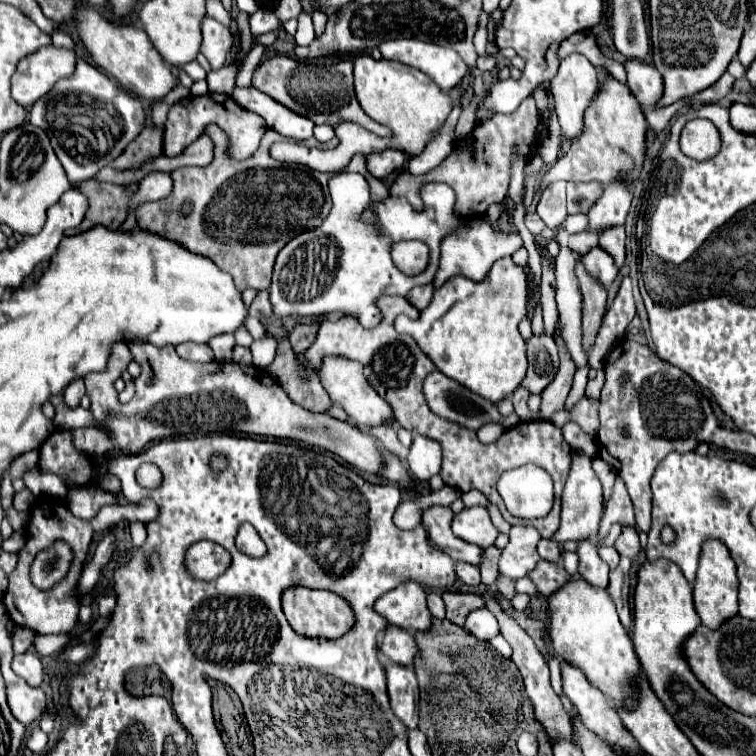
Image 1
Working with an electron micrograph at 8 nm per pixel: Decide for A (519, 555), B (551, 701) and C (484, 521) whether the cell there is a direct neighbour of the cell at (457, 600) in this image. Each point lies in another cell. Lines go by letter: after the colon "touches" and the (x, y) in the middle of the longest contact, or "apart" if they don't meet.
A: apart
B: touches (482, 601)
C: apart

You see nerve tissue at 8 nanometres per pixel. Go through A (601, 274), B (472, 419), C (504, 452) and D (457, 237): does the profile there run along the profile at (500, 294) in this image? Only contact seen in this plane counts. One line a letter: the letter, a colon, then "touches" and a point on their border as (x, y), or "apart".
A: apart
B: touches (466, 387)
C: touches (408, 317)
D: touches (471, 278)

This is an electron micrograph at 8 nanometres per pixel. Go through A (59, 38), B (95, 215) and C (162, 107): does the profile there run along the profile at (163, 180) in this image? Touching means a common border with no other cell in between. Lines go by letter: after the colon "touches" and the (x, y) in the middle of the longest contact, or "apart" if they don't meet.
A: apart
B: touches (136, 192)
C: apart

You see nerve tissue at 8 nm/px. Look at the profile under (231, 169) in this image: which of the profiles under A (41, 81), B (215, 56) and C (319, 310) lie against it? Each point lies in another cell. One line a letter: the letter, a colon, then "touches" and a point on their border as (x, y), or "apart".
A: apart
B: apart
C: touches (305, 230)

